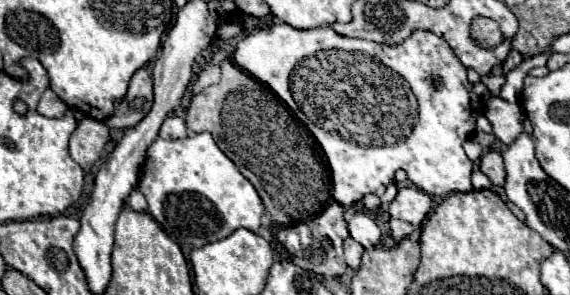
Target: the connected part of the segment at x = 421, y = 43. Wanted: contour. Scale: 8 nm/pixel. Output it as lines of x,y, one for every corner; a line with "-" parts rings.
274,24
268,28
258,28
258,30
250,32
246,38
242,38
234,50
234,62
244,72
248,72
254,78
258,78
260,82
268,84
290,106
290,110
306,124
306,128
314,134
314,138
322,146
326,160
330,164
332,184
334,184
332,196
338,204
350,206
358,200
362,200
364,194
382,196
386,186
394,180
396,170
404,170
408,174
408,180
430,196
446,196
450,192
470,192
472,190
472,184
470,184
472,160
466,156
466,152
462,148
468,134
472,134
476,130
476,118
474,118
474,110
472,110
472,84
466,80
466,68
454,56
454,50
446,44
446,40
442,40
440,36
436,36
428,30
418,30
418,32
412,32
402,44
388,46
388,44
376,44
370,40
340,36
330,26
322,26
322,28
314,28
314,30
296,30
288,24

